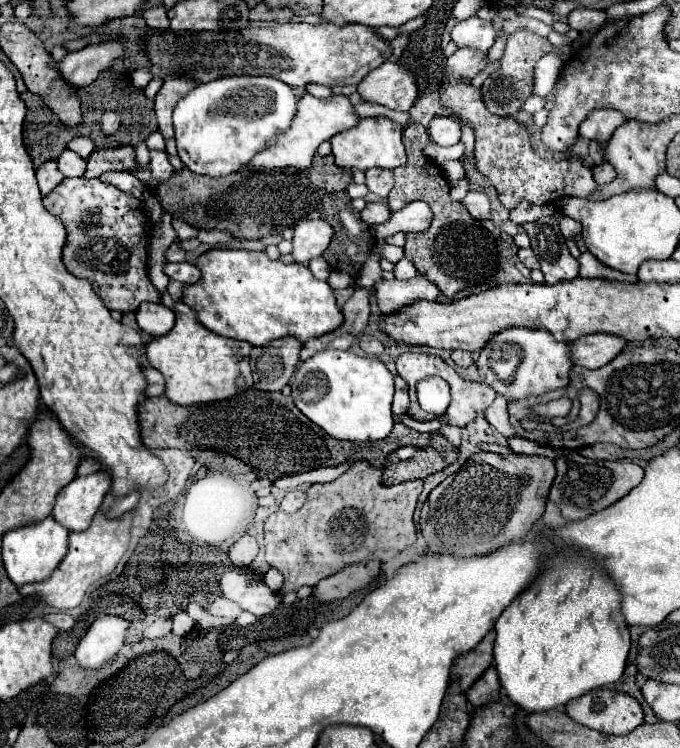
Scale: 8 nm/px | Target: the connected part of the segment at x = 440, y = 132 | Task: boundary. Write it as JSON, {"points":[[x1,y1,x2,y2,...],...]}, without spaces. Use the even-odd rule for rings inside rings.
{"points":[[433,117,431,123,427,125,427,133,429,133,429,139,433,143,449,147,449,145,459,143,461,125,451,117]]}

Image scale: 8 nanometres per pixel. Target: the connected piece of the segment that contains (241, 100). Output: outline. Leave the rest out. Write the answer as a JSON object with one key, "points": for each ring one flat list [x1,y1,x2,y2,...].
{"points":[[233,75,201,83,177,103,173,113,177,155,197,175,223,177,235,173,257,151,265,149,281,129,289,127,295,111,293,89,275,77]]}

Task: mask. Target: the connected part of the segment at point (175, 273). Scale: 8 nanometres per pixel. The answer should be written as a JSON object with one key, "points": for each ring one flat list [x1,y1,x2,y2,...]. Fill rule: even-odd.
{"points":[[167,263,163,271,165,271,165,275,167,275,169,279,181,281,181,283,185,283,185,285,197,283,199,277,201,277,199,269,197,269,195,265,191,265,191,263]]}

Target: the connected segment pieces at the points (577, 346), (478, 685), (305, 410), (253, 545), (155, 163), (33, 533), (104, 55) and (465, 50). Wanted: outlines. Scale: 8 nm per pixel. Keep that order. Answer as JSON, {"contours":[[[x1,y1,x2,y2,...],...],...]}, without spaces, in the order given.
{"contours":[[[587,335,569,345,569,355,573,365,581,365,585,369,599,369,607,365,621,349,625,347,625,339,617,335]],[[491,665,471,687,471,691,465,693,469,703,473,707,481,707,483,703,487,703,489,699,497,697,499,695,499,677,497,677,497,671,495,667]],[[351,351,317,353,299,365,291,389,297,409,335,439,379,441,393,429,393,375,377,357,359,357]],[[243,535,231,549,229,549,229,557,233,561,235,567,249,567,249,563,257,557,259,545,257,539,251,535]],[[157,149,151,151,149,165,151,165,151,173,153,173,149,191,153,191,153,185,157,185,157,181,165,181,173,173,173,167,171,167,171,163,167,159,167,153,165,151,157,151]],[[45,517,35,525,19,527,3,535,3,565,9,579,17,587,47,579,53,573,53,569,63,561,67,551,69,551,69,531,63,525,59,525,53,517]],[[119,41,87,45,79,51,67,53,67,57,59,63,59,69,67,83,75,87,87,87,103,71,107,71,117,59,121,59,123,53,125,53,125,45,121,45]],[[459,47,447,61,445,61,445,73,449,77,459,79,473,79,479,71,483,71,487,65,487,53,481,53,471,47]]]}

